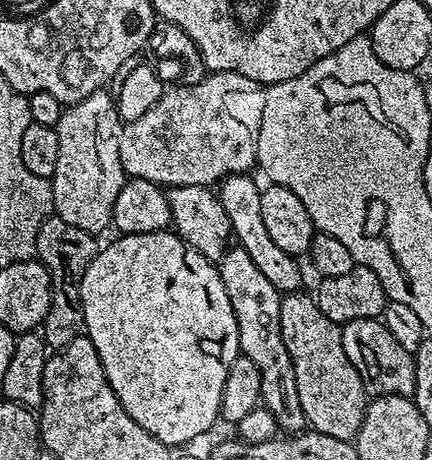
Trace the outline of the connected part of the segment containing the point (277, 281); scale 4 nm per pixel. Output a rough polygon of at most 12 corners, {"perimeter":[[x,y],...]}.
{"perimeter":[[251,174],[220,180],[235,242],[282,293],[304,283],[301,260],[278,249]]}

